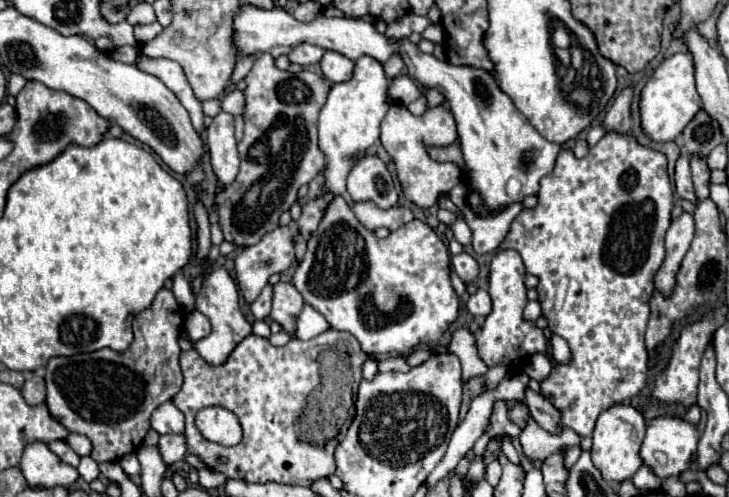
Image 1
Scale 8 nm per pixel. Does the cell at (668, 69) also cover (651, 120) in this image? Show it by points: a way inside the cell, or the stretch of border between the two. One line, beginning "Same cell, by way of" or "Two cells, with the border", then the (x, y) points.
Same cell, by way of (658, 93)

